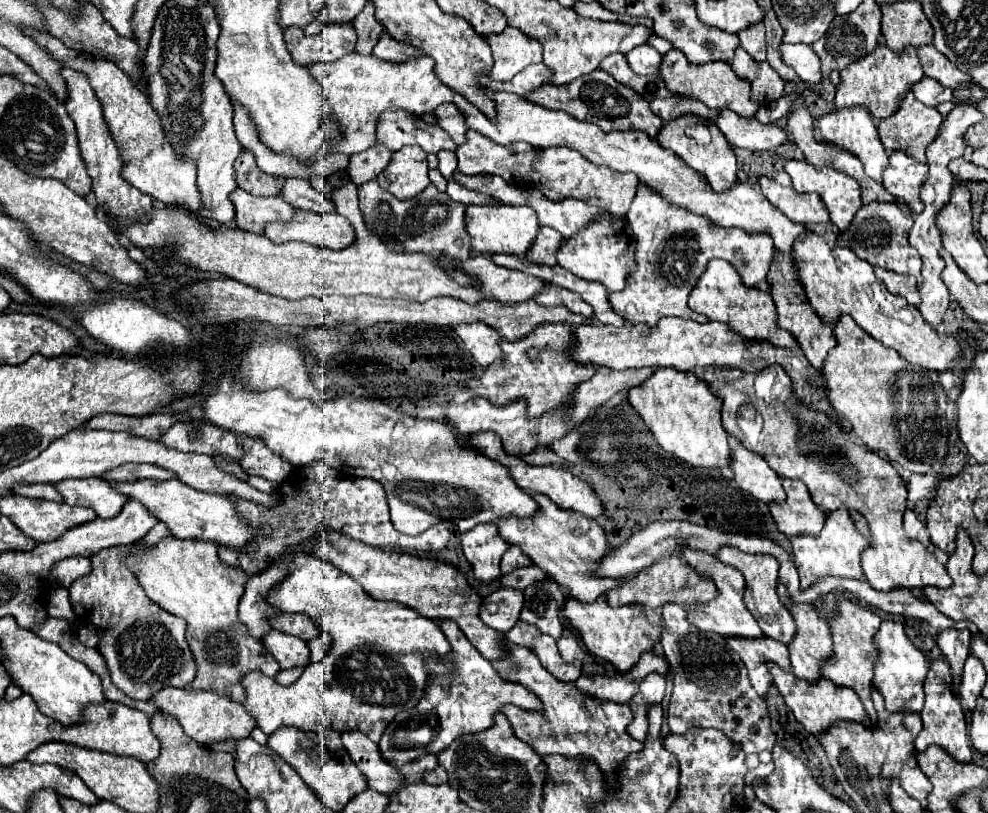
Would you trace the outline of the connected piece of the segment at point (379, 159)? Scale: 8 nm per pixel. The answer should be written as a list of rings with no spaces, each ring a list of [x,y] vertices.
[[[372,146],[360,154],[354,154],[350,156],[350,164],[348,164],[348,174],[352,180],[358,180],[360,178],[360,184],[362,182],[368,182],[368,180],[374,180],[390,162],[392,158],[392,152],[384,146]]]

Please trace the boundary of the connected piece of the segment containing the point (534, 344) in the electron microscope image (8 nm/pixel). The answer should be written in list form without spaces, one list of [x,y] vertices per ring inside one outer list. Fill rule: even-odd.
[[[548,322],[548,326],[538,326],[532,330],[528,338],[516,342],[502,340],[502,358],[490,364],[484,370],[482,378],[470,380],[466,388],[474,390],[478,396],[488,398],[496,406],[506,406],[510,400],[526,398],[530,418],[544,412],[568,408],[576,386],[596,372],[592,366],[576,366],[576,362],[568,362],[568,342],[572,342],[572,330],[576,330],[576,326],[560,326],[560,322]],[[530,348],[540,348],[536,360],[528,358]]]

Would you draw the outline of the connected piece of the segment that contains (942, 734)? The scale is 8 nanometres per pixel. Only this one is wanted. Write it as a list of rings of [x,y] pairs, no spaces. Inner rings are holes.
[[[930,660],[928,674],[924,680],[924,710],[920,712],[922,716],[922,732],[914,740],[914,746],[918,752],[924,752],[930,744],[940,744],[954,760],[958,762],[972,762],[972,744],[968,738],[968,728],[966,728],[966,714],[960,704],[958,694],[950,688],[950,666],[946,660]]]

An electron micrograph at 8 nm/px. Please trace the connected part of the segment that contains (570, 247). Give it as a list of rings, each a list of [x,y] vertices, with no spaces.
[[[602,214],[584,226],[584,230],[576,232],[572,238],[564,238],[560,250],[556,252],[558,266],[576,274],[584,280],[602,282],[608,292],[620,292],[626,286],[628,274],[636,268],[636,238],[630,230],[626,216]]]

